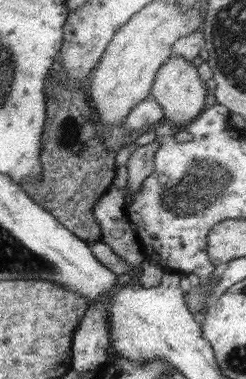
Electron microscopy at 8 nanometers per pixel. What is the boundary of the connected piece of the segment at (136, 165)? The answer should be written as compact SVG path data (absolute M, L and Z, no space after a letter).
M155 143L138 147L126 163L128 169L128 180L126 187L131 197L139 192L146 177L154 172L154 159L158 147Z

